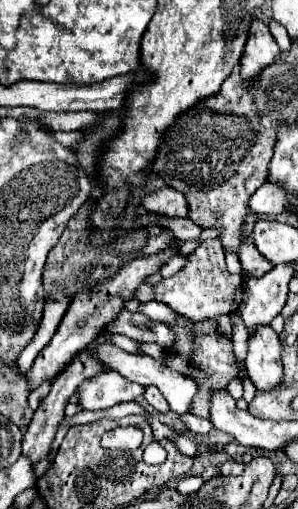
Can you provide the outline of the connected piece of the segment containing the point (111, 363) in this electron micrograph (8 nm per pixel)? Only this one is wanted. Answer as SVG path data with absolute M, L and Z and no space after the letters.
M99 344L99 346L93 346L93 358L97 358L97 362L103 366L103 370L113 370L113 372L119 372L123 378L131 380L131 382L137 382L141 386L157 386L163 394L163 398L167 400L169 408L177 414L187 414L189 412L189 402L193 400L193 394L197 392L197 386L193 386L193 380L191 378L183 378L183 374L177 374L175 370L169 370L165 368L159 360L151 358L151 356L143 356L143 354L129 354L113 344Z

